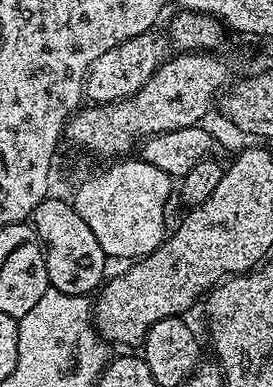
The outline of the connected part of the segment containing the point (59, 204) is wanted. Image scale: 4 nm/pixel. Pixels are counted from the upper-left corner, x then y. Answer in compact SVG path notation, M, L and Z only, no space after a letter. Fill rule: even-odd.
M55 197L43 199L33 209L30 222L36 228L36 235L40 238L40 245L44 249L46 273L52 289L60 290L64 294L88 297L105 282L106 256L102 246L98 245L93 230L86 225L67 198L66 200Z

